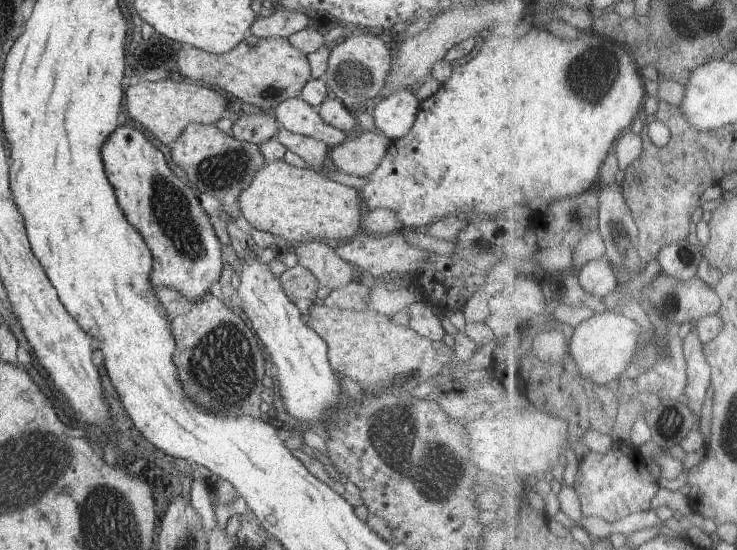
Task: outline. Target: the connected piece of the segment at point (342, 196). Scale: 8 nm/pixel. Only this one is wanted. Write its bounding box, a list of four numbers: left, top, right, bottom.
[240,159,364,246]

